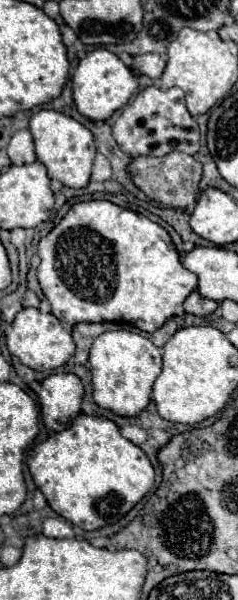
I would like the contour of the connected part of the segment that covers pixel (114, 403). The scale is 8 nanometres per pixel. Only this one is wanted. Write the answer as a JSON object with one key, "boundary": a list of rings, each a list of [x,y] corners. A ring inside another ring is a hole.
{"boundary":[[[119,329],[99,335],[89,351],[89,365],[93,373],[93,399],[99,407],[111,409],[117,415],[135,417],[151,401],[153,383],[161,373],[161,349],[147,337]]]}

